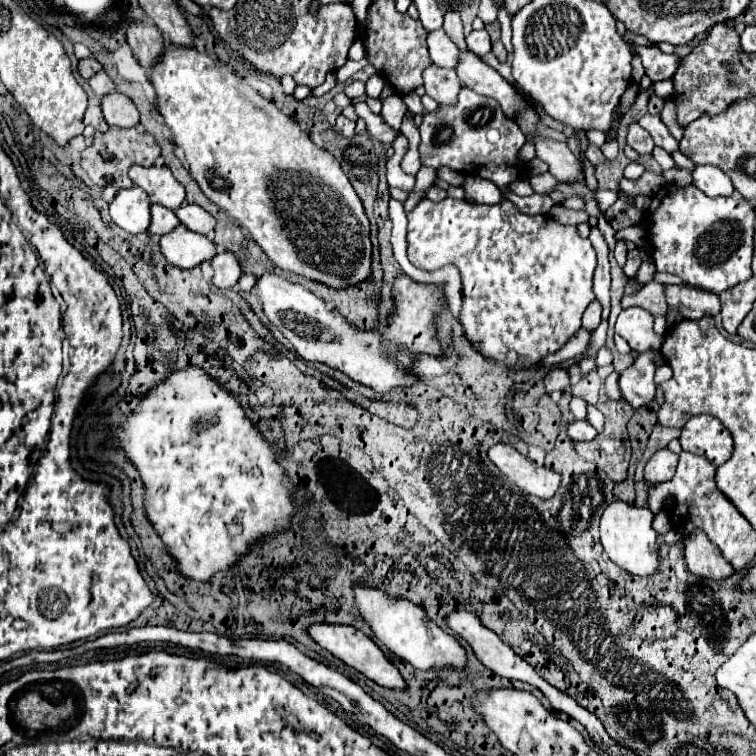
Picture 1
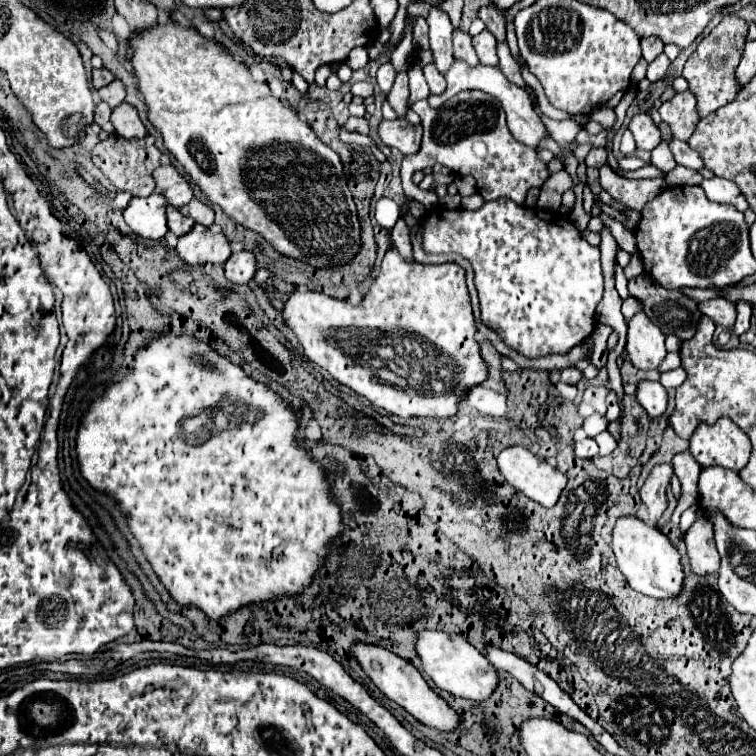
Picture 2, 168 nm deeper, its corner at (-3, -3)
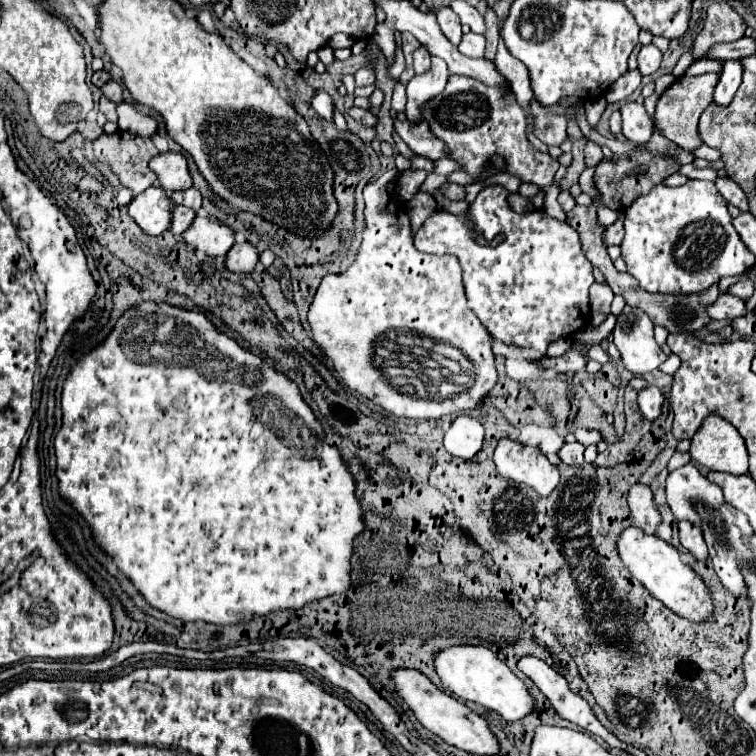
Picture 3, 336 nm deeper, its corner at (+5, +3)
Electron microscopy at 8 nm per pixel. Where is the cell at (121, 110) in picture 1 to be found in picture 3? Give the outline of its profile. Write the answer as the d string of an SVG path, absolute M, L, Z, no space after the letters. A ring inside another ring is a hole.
M121 102L117 106L117 114L119 114L119 130L127 130L137 136L153 136L157 132L157 120L137 110L133 104Z

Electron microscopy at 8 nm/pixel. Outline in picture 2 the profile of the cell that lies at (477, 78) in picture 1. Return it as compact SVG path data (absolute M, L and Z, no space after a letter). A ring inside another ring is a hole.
M461 30L453 32L453 50L455 50L457 60L465 60L465 64L469 64L469 66L479 64L477 54L471 46L471 36L467 32L461 32Z

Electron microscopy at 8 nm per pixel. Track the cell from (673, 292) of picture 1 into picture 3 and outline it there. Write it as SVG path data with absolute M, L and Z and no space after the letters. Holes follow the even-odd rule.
M725 292L717 298L717 302L713 306L707 308L707 312L713 320L719 320L719 322L733 320L733 318L739 318L741 314L745 314L745 300Z

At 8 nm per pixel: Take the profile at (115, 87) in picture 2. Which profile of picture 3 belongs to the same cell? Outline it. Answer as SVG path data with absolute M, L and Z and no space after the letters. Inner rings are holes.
M109 80L103 88L103 94L109 98L109 100L113 100L113 102L123 102L123 90L121 90L121 86L117 84L117 82L113 82L113 80Z

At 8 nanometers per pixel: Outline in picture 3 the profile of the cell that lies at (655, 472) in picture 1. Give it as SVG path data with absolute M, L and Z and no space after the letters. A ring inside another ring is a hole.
M635 484L629 490L629 508L633 514L633 526L641 528L645 534L655 534L661 522L661 514L653 504L651 488L645 484Z

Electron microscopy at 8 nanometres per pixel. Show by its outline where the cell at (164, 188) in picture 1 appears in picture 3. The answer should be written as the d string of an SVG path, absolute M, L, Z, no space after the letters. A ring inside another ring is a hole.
M163 152L157 154L151 162L149 168L157 174L159 184L171 194L173 190L185 190L191 188L191 176L187 170L187 160L181 152Z

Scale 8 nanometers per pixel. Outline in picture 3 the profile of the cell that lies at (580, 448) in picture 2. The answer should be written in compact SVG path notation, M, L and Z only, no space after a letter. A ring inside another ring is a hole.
M567 442L559 452L559 460L569 464L569 466L581 466L583 464L583 446L579 442Z

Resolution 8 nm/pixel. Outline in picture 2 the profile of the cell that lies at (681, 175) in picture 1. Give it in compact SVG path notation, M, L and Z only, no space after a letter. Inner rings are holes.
M646 165L636 171L618 170L617 174L627 179L642 179L663 177L663 172L654 165Z

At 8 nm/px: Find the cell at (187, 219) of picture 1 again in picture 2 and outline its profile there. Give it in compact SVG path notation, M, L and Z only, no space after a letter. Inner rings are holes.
M193 198L187 206L181 208L181 214L183 214L183 216L191 216L195 222L205 224L207 228L213 224L213 218L215 218L213 210L211 210L207 204L203 204L203 202L195 200L195 198Z

